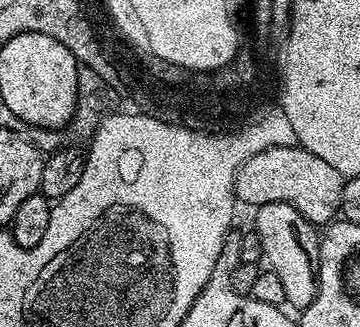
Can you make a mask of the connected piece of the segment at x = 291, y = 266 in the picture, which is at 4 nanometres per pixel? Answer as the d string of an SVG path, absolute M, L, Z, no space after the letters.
M283 201L267 202L258 207L255 214L252 227L261 239L261 255L268 271L279 274L279 282L283 282L283 291L287 294L285 304L290 309L304 310L315 302L317 293L317 259L321 256L318 229L295 206Z

